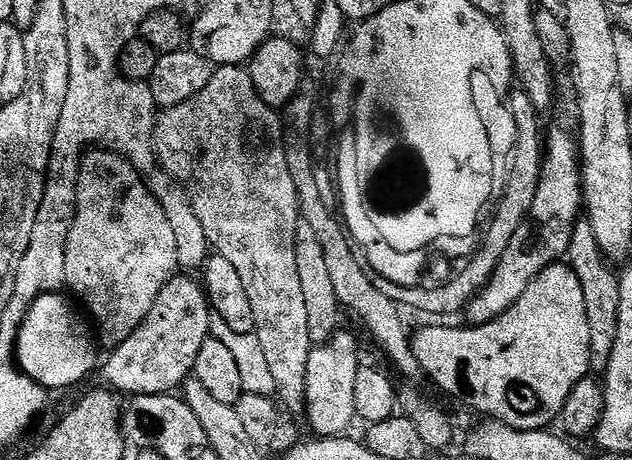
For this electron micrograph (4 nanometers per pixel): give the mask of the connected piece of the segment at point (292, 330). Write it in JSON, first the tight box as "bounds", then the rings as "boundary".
{"bounds":[155,66,313,409],"boundary":[[[243,66],[215,68],[209,86],[189,102],[166,109],[155,121],[155,155],[157,163],[191,200],[193,214],[205,229],[208,245],[241,274],[241,282],[253,305],[255,330],[261,350],[269,362],[273,382],[282,407],[302,409],[305,404],[307,363],[313,347],[309,338],[309,321],[301,277],[297,271],[297,226],[301,223],[297,189],[293,186],[285,162],[280,113],[270,108],[257,94],[250,71]]]}

